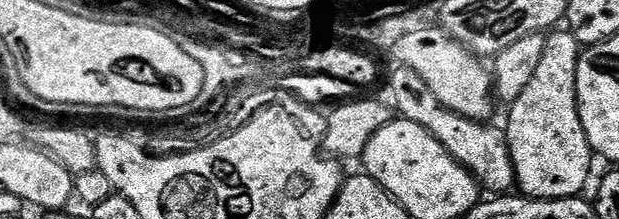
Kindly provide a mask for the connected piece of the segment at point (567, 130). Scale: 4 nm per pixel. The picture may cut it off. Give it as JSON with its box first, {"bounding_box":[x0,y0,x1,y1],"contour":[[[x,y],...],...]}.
{"bounding_box":[505,29,593,199],"contour":[[[555,29],[547,35],[545,53],[541,53],[541,62],[537,64],[537,73],[533,73],[533,81],[525,85],[525,93],[510,104],[505,122],[509,149],[513,157],[515,181],[518,190],[528,199],[573,199],[587,183],[591,175],[591,159],[593,152],[585,137],[585,129],[579,116],[577,101],[577,65],[581,54],[581,45],[570,30]]]}

